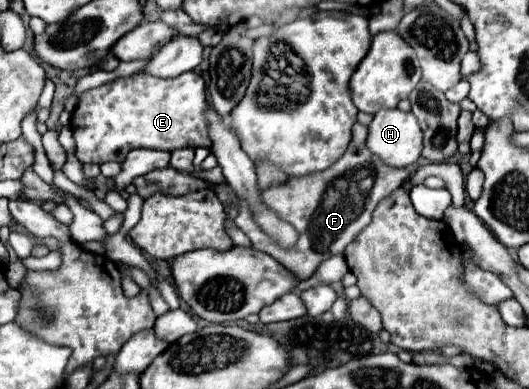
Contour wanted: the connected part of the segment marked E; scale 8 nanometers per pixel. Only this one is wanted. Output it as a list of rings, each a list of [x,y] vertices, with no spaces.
[[[184,72],[178,78],[154,78],[150,74],[134,74],[128,78],[114,80],[110,84],[104,84],[100,88],[92,88],[80,94],[78,106],[72,112],[72,132],[76,142],[76,158],[86,164],[104,164],[104,162],[122,162],[126,154],[134,148],[154,148],[154,150],[166,150],[166,148],[184,148],[184,146],[206,146],[210,148],[210,136],[206,122],[202,114],[206,112],[206,86],[202,76],[196,72]]]

